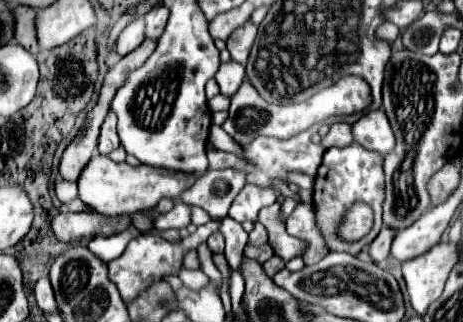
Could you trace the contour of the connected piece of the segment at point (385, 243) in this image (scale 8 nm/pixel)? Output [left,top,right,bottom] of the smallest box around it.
[367,227,395,263]

